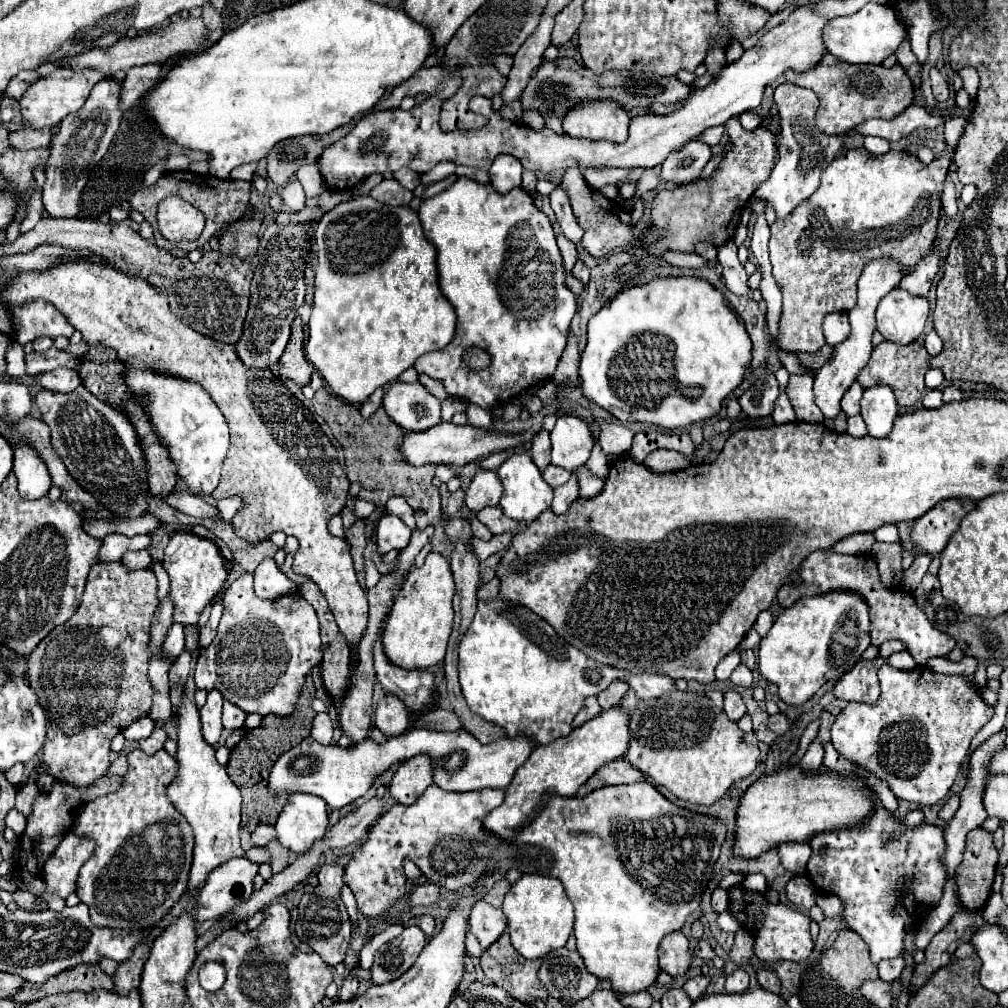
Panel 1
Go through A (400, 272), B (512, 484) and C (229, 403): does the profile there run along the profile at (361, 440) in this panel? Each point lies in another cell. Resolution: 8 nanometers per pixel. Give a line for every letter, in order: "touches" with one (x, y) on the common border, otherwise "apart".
A: touches (340, 396)
B: apart
C: touches (346, 476)

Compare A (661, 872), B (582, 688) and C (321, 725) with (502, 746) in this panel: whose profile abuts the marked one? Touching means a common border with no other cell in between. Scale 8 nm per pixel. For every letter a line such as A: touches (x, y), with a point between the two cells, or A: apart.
A: touches (468, 790)
B: touches (523, 736)
C: touches (318, 740)

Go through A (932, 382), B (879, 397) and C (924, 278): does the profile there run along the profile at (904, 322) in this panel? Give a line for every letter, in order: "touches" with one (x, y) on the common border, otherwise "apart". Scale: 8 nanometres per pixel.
A: apart
B: apart
C: touches (910, 292)

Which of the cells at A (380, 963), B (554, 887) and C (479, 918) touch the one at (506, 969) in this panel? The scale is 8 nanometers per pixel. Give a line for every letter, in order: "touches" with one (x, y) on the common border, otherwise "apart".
A: apart
B: touches (517, 950)
C: touches (495, 941)

